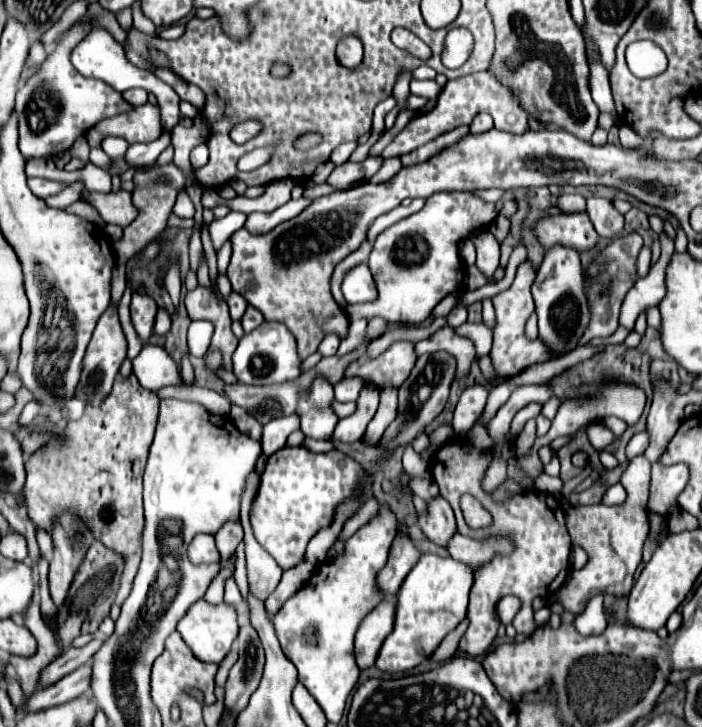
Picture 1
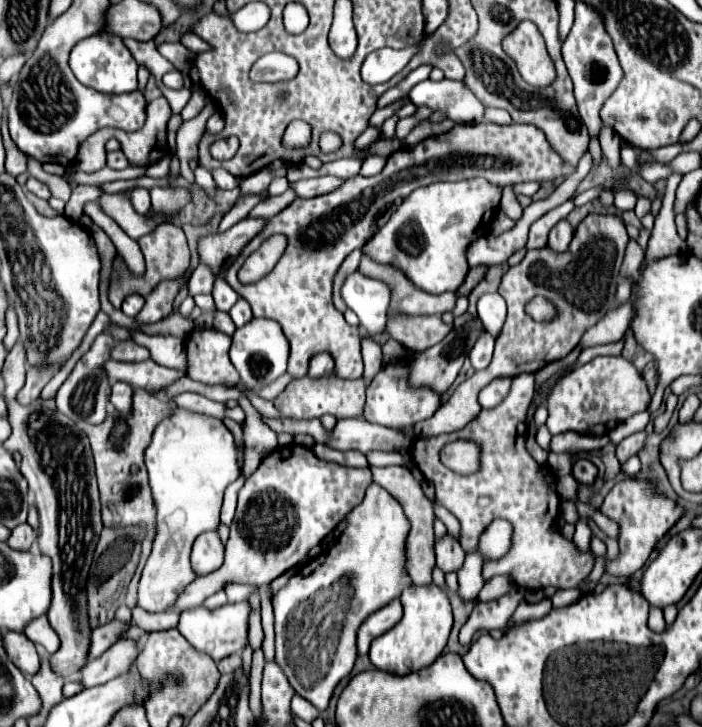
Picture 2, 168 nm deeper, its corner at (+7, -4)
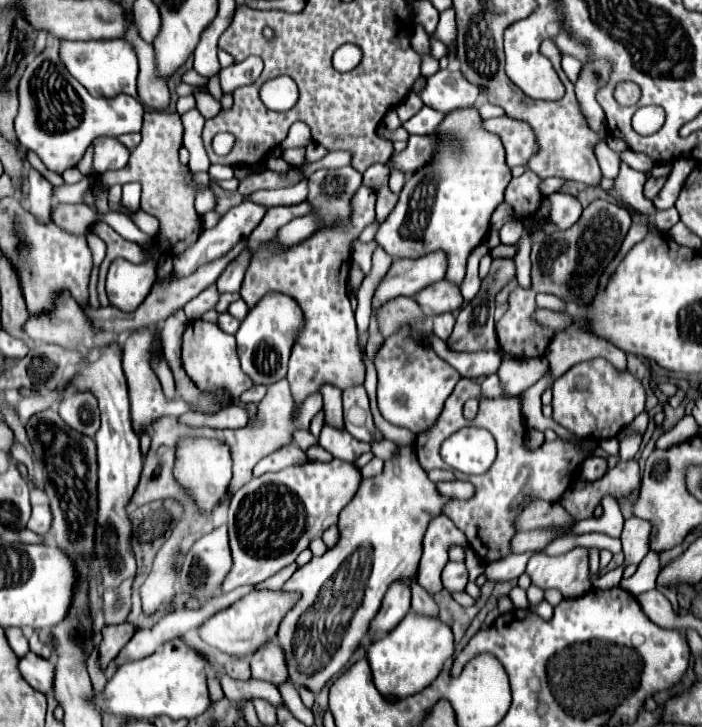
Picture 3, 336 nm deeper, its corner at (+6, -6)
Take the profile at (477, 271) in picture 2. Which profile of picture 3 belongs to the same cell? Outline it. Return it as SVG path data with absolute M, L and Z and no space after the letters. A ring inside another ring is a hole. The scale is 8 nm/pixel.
M500 244L498 247L494 247L492 251L490 251L490 255L492 255L492 259L508 259L508 257L514 257L514 253L517 252L517 244L513 246Z

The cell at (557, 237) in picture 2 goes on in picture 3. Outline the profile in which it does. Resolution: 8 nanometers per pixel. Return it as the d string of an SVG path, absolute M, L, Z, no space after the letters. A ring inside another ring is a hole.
M552 193L548 199L552 203L550 221L554 223L554 227L560 229L560 231L570 229L582 213L582 207L580 207L578 199L572 197L572 195L562 195L562 193Z

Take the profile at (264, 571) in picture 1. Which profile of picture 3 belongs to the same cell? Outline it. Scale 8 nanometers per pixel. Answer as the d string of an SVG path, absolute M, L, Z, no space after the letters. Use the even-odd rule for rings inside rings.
M270 639L258 651L252 653L250 667L254 679L270 681L274 685L280 685L282 681L288 679L288 671L284 667L284 653L280 651L276 639Z

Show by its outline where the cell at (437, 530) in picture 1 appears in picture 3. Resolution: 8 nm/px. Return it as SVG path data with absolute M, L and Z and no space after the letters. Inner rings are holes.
M448 561L442 571L442 583L444 583L444 589L448 589L448 591L464 591L464 587L468 583L466 565Z

